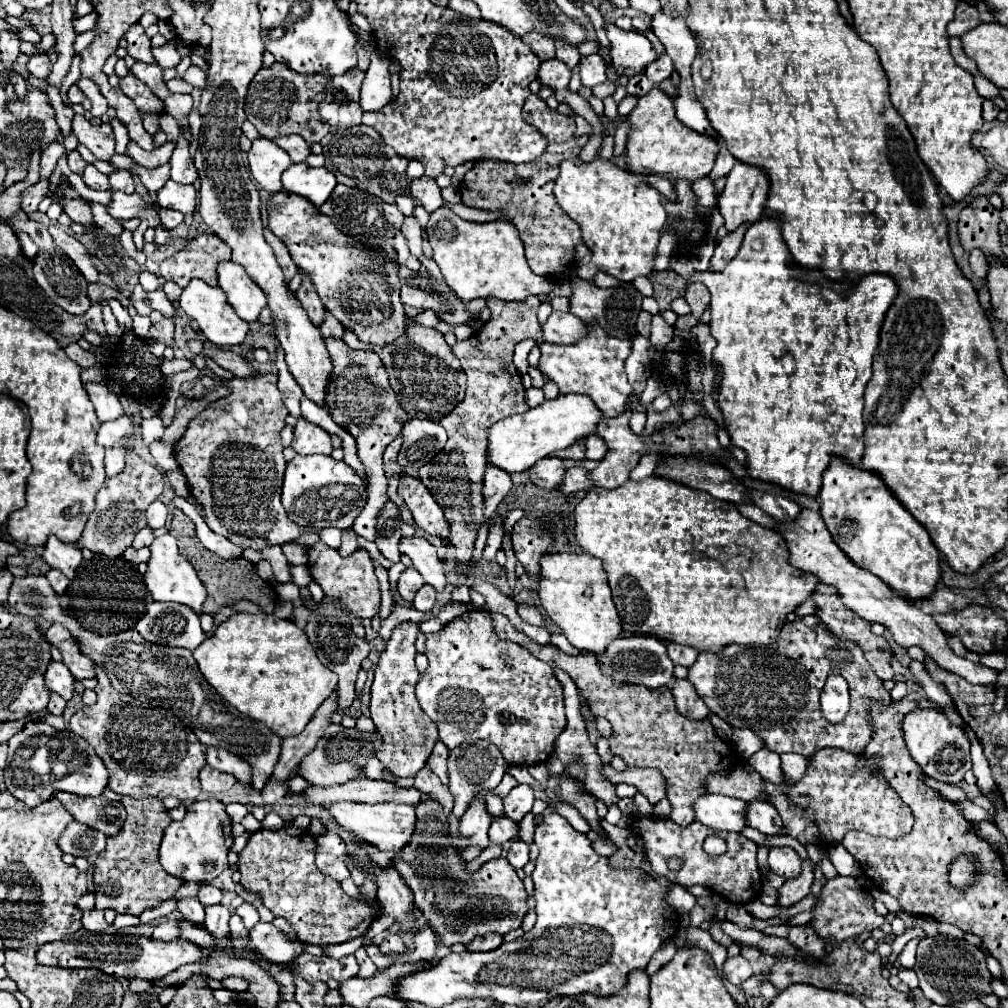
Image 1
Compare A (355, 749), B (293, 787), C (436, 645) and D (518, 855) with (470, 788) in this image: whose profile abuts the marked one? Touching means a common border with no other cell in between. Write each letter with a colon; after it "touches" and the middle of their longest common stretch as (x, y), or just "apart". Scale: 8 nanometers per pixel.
A: apart
B: apart
C: touches (488, 742)
D: apart

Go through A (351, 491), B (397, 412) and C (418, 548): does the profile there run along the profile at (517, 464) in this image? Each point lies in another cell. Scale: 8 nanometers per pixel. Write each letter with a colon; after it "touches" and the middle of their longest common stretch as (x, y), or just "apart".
A: apart
B: apart
C: apart

